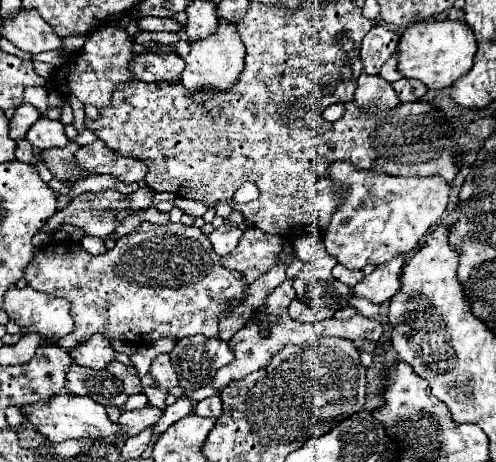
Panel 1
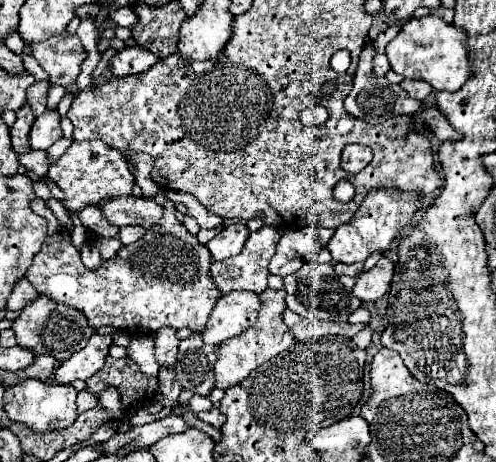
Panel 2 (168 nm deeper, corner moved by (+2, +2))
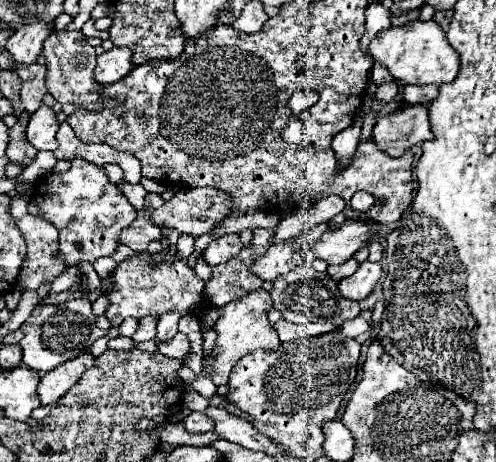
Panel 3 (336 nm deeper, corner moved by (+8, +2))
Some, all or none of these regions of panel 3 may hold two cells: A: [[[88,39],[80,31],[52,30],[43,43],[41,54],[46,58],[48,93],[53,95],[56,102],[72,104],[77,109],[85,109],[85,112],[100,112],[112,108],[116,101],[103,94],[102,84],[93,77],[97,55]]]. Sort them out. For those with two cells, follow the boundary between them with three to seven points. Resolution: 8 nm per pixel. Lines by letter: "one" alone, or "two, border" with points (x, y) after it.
A: one

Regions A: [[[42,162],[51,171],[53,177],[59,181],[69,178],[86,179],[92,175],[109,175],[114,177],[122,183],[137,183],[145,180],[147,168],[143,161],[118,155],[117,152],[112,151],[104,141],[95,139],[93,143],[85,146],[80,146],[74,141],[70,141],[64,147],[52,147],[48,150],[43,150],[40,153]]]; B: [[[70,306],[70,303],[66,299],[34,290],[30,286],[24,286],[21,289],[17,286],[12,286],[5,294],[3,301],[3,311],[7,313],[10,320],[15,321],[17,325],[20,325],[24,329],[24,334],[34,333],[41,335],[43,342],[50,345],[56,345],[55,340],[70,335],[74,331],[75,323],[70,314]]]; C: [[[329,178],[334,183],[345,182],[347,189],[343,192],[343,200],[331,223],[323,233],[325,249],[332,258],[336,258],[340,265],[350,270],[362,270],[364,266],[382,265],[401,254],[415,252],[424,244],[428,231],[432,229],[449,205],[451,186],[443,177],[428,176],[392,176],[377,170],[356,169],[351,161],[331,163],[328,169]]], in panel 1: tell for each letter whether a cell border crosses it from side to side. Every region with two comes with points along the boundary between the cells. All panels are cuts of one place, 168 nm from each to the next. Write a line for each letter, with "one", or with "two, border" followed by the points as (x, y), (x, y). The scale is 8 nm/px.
A: two, border (80, 146), (73, 153), (73, 160), (81, 172), (77, 178)
B: one
C: one

